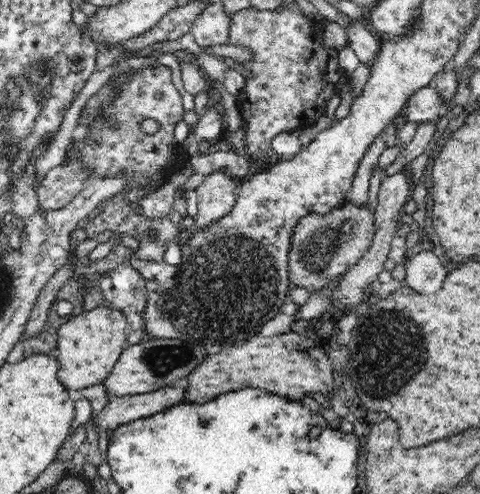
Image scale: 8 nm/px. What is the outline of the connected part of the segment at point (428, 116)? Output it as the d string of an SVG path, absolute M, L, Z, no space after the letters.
M429 85L418 89L403 105L404 121L424 123L438 121L449 113L450 101L444 101L440 93Z

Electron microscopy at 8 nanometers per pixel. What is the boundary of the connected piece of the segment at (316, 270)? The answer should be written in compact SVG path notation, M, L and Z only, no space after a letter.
M347 198L345 203L328 212L308 213L293 228L289 250L289 280L310 293L324 288L329 282L341 280L343 274L355 265L370 248L376 225L372 208L358 207Z

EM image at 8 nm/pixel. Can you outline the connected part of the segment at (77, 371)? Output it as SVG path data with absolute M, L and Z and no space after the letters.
M108 304L96 306L68 318L57 331L58 378L70 390L82 390L104 383L124 350L129 325L121 310Z

